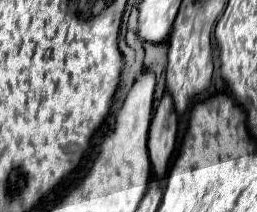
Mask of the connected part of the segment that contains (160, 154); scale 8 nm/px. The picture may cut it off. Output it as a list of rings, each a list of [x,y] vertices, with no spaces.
[[[165,93],[153,115],[153,125],[149,129],[149,157],[157,177],[167,175],[169,157],[175,147],[175,135],[177,135],[177,123],[175,123],[173,99],[169,93]]]

